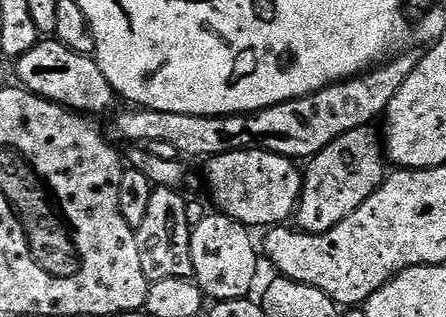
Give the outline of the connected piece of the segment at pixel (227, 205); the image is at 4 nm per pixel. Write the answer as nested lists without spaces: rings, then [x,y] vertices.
[[[249,148],[209,157],[205,164],[206,184],[219,213],[249,228],[277,227],[293,217],[302,192],[303,173],[289,157]]]

